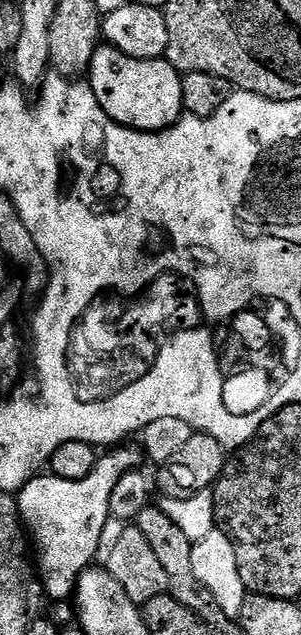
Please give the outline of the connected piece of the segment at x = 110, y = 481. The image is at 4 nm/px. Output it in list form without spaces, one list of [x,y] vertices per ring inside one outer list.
[[[138,448],[135,449],[115,449],[112,453],[107,453],[98,458],[93,467],[93,471],[89,471],[89,475],[85,475],[85,479],[77,479],[76,481],[70,481],[69,479],[61,479],[54,475],[36,475],[31,480],[25,482],[22,489],[18,490],[17,500],[19,503],[19,515],[23,522],[24,530],[29,534],[30,544],[39,552],[39,561],[37,557],[37,576],[40,581],[43,582],[44,594],[51,601],[65,601],[72,596],[72,593],[76,589],[76,584],[79,577],[82,576],[87,569],[92,568],[93,562],[99,555],[99,544],[101,543],[101,531],[105,531],[105,523],[109,520],[109,495],[113,495],[113,487],[117,487],[117,481],[121,479],[123,475],[131,470],[138,470],[140,468],[139,461],[141,462],[141,453]]]

